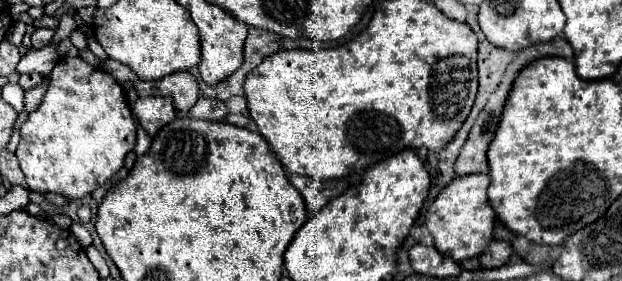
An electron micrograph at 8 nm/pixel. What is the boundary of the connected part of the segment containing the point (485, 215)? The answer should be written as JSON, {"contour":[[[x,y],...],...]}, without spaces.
{"contour":[[[468,174],[468,176],[456,176],[444,192],[430,204],[426,214],[426,228],[434,236],[436,248],[452,256],[456,262],[480,256],[486,246],[492,242],[494,226],[496,226],[496,212],[492,210],[488,202],[488,190],[490,176],[488,174]]]}

